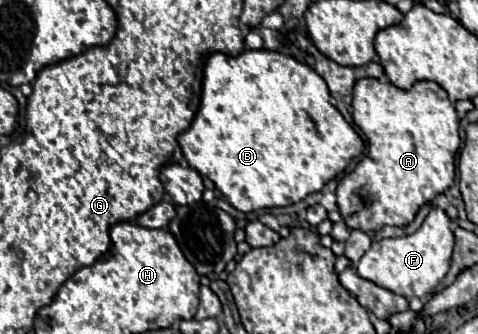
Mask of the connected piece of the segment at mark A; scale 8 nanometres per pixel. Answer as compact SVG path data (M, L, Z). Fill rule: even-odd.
M360 79L360 81L354 85L354 93L352 93L352 119L354 119L354 123L360 127L360 131L362 131L362 133L366 135L366 139L368 139L368 153L366 153L366 157L354 167L352 173L348 173L348 175L344 175L344 177L340 179L340 183L338 183L338 187L336 187L338 209L340 209L344 221L346 221L346 225L348 225L350 229L360 229L360 231L370 233L370 231L376 231L376 229L380 229L380 227L384 227L384 225L406 227L408 223L414 221L414 217L416 217L416 213L418 213L418 209L420 209L422 205L430 203L438 193L444 193L444 191L454 183L456 176L454 158L459 150L460 143L462 143L462 141L460 141L460 133L458 133L460 123L458 123L456 109L454 109L454 105L450 103L446 91L444 91L438 83L434 83L434 81L416 81L416 83L412 85L412 89L406 91L406 89L398 89L398 87L392 85L392 83L382 83L382 81L378 81L378 79Z

